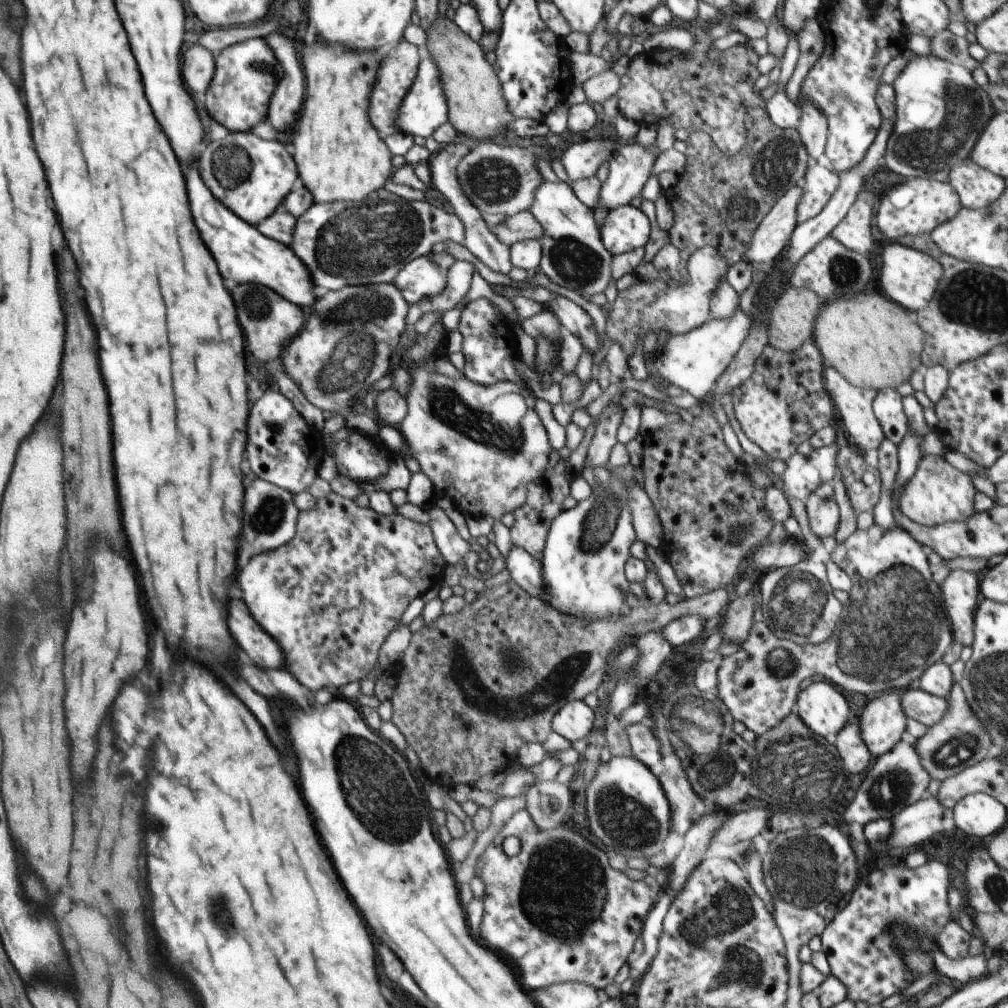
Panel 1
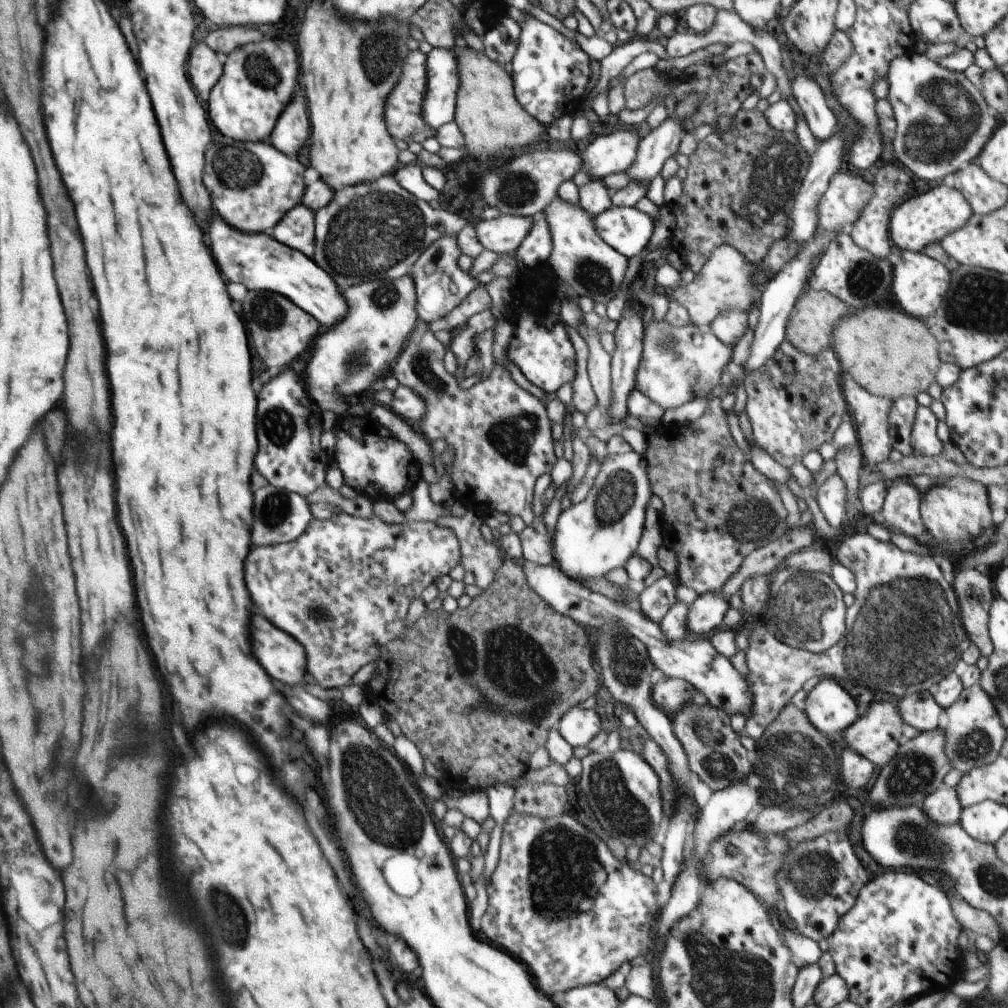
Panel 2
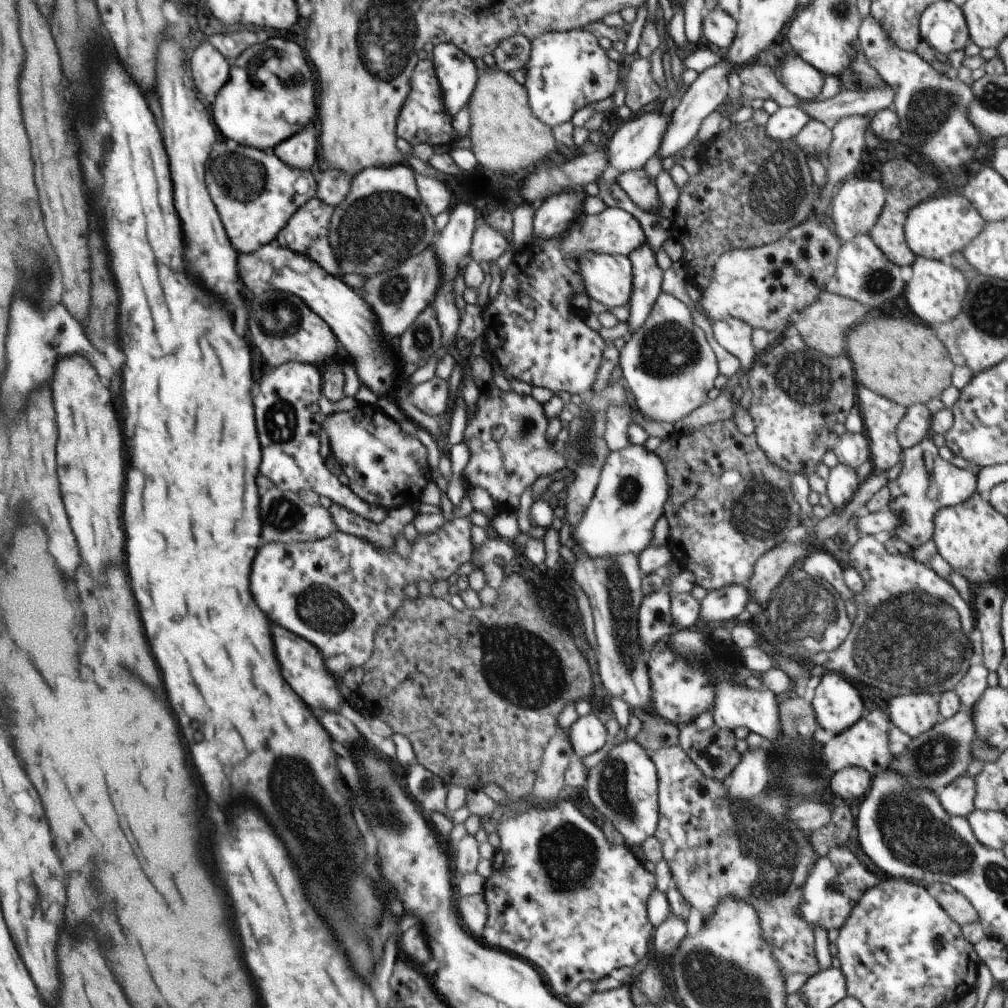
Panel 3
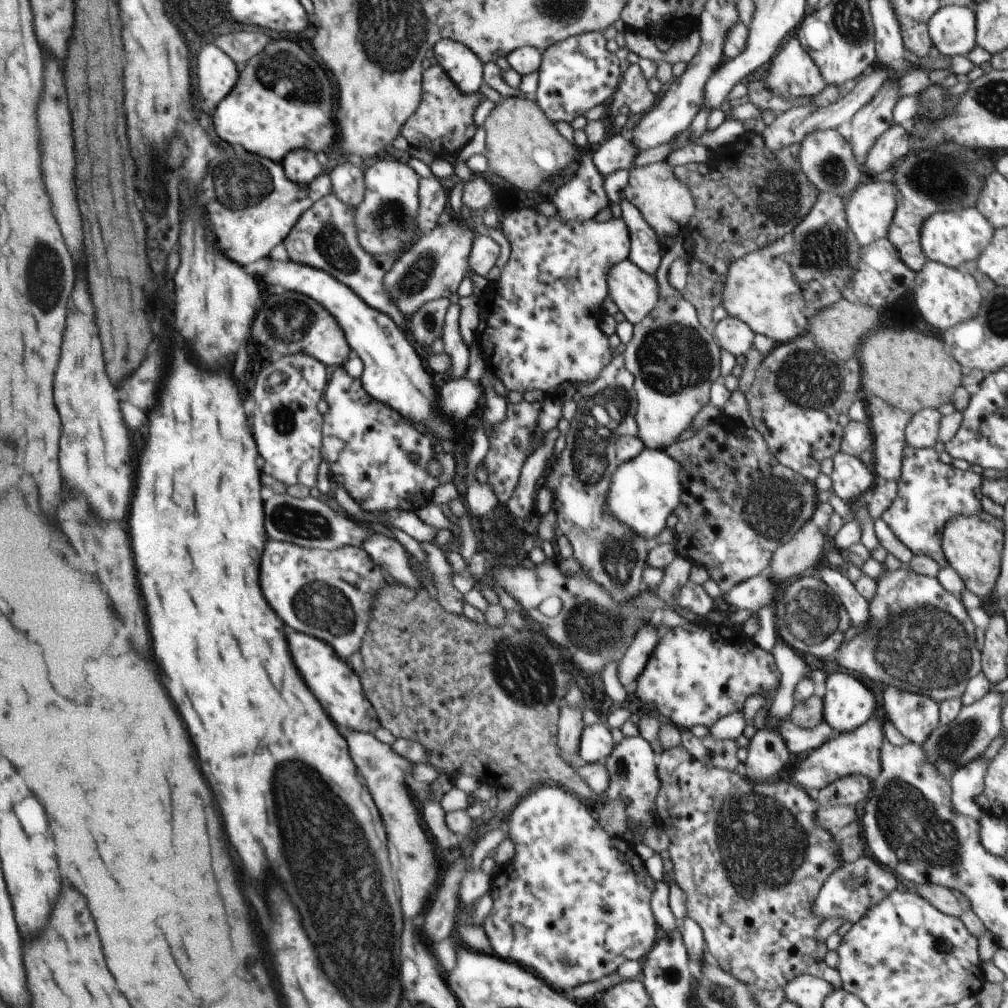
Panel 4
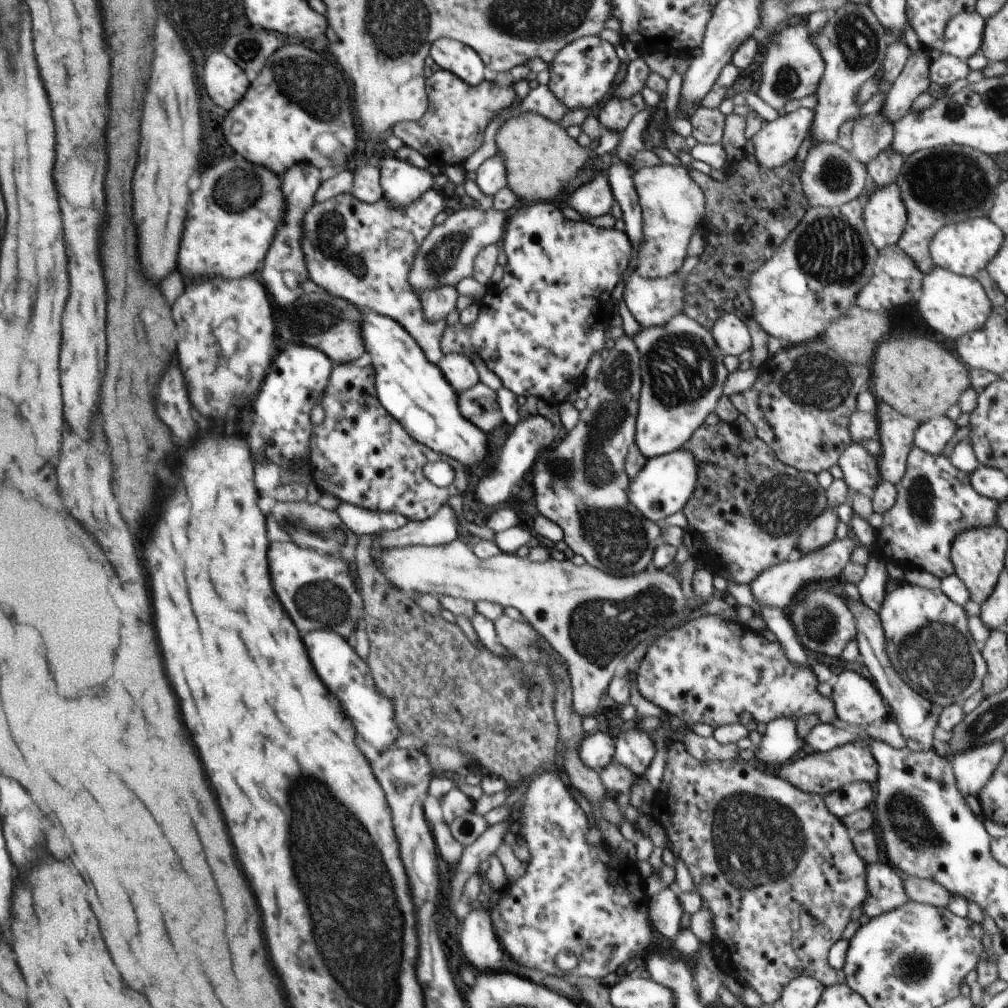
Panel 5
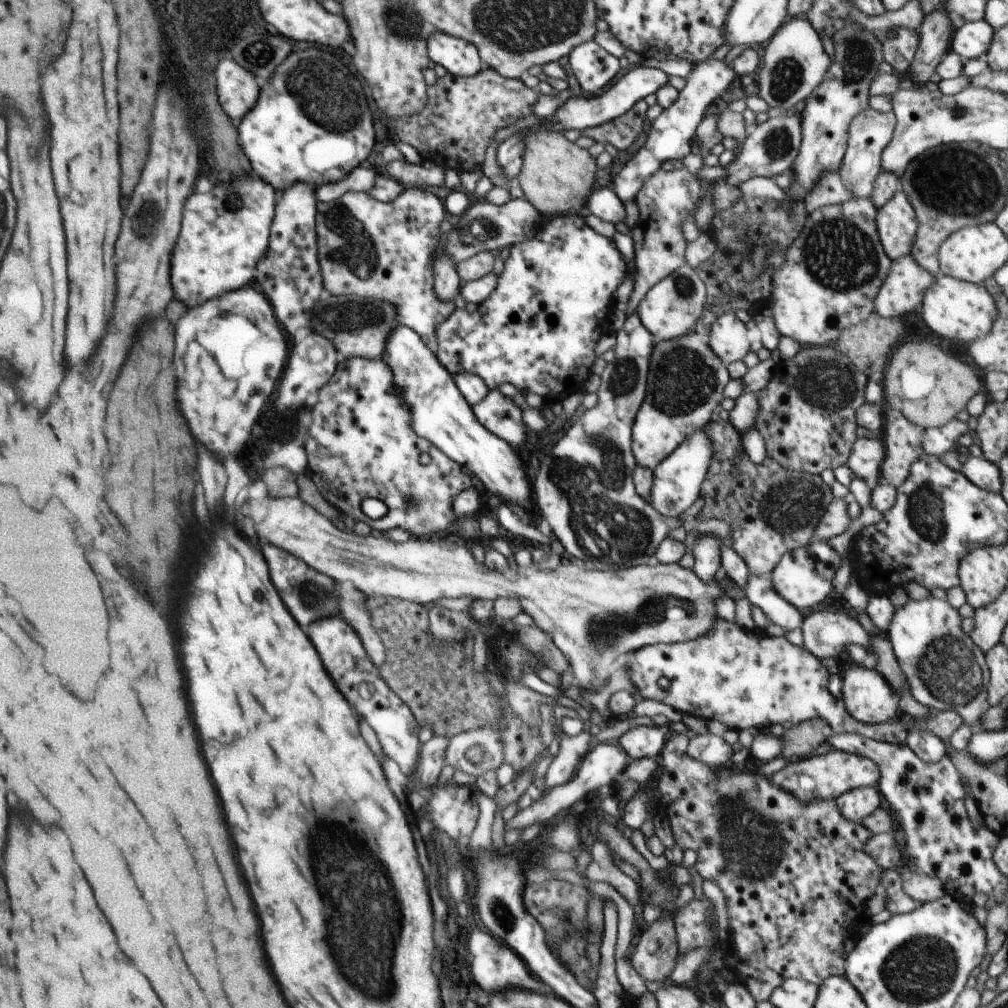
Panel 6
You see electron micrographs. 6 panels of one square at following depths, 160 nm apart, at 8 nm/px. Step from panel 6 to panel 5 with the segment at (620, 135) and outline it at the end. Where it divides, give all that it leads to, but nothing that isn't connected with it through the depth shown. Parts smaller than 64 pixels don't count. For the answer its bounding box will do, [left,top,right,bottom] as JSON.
[598,92,648,132]

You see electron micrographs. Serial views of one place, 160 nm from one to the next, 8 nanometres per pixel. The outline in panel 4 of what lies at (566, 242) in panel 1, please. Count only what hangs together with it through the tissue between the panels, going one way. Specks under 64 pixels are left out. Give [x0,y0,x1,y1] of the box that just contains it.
[606,259,658,325]

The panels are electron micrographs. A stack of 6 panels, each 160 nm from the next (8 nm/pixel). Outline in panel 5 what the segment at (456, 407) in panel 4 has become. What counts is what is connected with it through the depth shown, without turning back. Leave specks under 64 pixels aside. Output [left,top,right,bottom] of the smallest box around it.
[457,382,505,433]

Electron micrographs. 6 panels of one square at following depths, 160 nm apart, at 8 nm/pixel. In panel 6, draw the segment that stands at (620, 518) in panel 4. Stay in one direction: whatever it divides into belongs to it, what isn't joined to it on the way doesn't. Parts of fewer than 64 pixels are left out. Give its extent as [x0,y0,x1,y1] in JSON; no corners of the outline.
[650,428,713,517]

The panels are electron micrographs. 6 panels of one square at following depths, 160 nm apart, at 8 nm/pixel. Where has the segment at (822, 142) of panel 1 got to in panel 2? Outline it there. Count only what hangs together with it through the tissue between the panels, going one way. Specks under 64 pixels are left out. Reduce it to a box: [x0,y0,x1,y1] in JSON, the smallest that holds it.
[791,71,839,144]

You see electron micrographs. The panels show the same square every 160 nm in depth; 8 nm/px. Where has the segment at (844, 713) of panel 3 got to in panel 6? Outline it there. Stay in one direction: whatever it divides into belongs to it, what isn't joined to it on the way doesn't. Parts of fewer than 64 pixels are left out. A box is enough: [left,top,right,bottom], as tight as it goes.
[841,663,901,725]

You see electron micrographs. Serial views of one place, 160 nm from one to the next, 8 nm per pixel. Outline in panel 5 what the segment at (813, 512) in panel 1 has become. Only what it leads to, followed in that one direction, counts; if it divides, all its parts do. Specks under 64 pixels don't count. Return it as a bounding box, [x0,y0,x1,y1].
[838,443,879,497]

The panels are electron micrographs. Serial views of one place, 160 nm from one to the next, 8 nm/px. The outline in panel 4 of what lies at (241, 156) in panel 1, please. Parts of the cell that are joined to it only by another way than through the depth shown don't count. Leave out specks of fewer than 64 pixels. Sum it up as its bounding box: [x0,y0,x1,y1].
[198,153,332,267]

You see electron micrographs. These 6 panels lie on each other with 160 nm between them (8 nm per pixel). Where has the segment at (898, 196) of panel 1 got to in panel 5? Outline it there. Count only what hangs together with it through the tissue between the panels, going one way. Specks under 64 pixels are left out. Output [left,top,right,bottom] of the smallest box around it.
[929,217,1004,277]

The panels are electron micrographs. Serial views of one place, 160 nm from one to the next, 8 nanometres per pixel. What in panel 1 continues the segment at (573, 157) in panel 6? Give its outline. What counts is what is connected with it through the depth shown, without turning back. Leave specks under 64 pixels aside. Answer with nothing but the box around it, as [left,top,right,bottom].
[427,18,517,144]

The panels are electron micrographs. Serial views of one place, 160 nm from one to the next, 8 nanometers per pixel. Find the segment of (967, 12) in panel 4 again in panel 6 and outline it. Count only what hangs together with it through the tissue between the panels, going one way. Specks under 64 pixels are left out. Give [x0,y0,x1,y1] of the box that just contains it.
[949,19,994,60]

